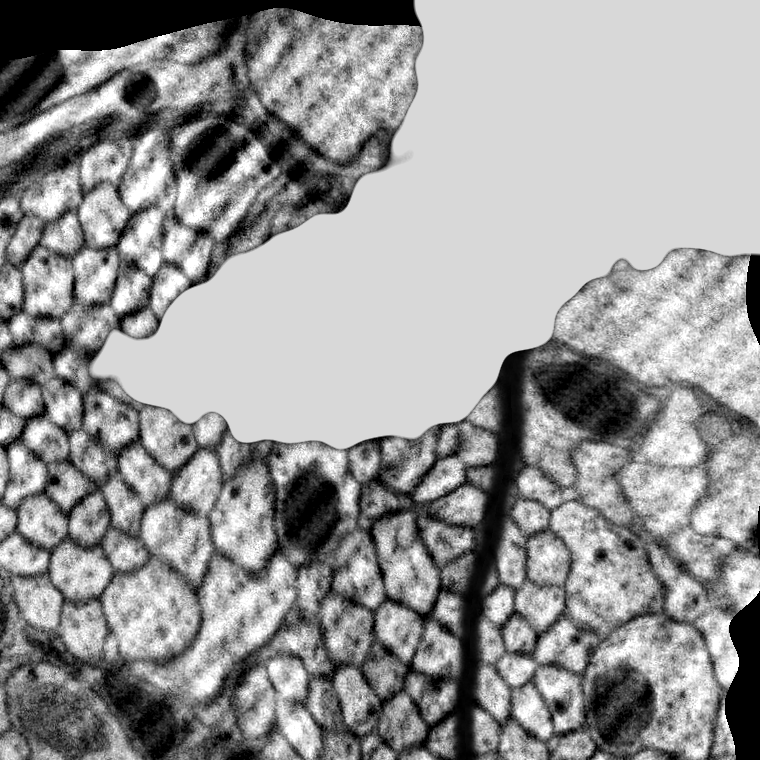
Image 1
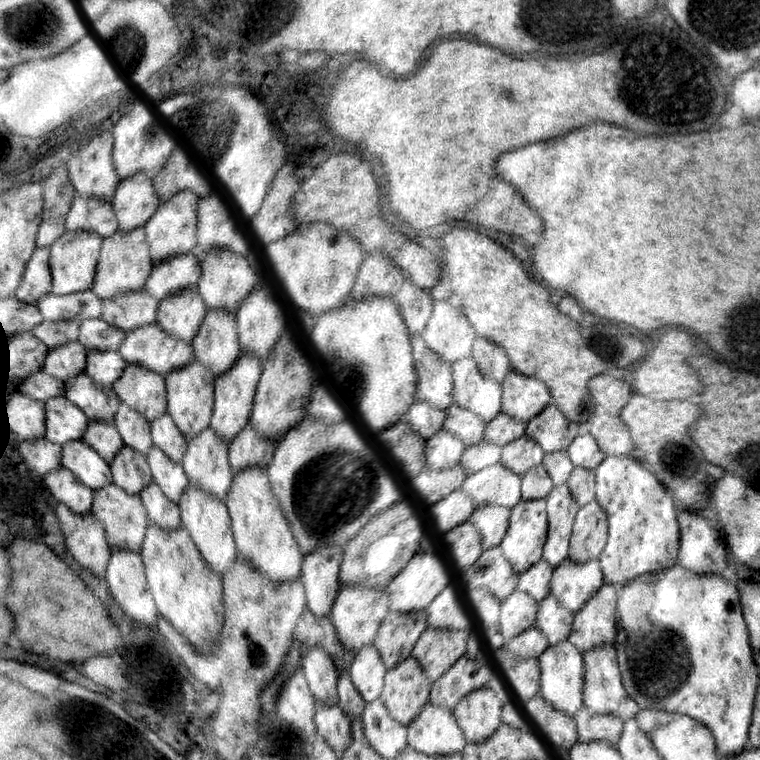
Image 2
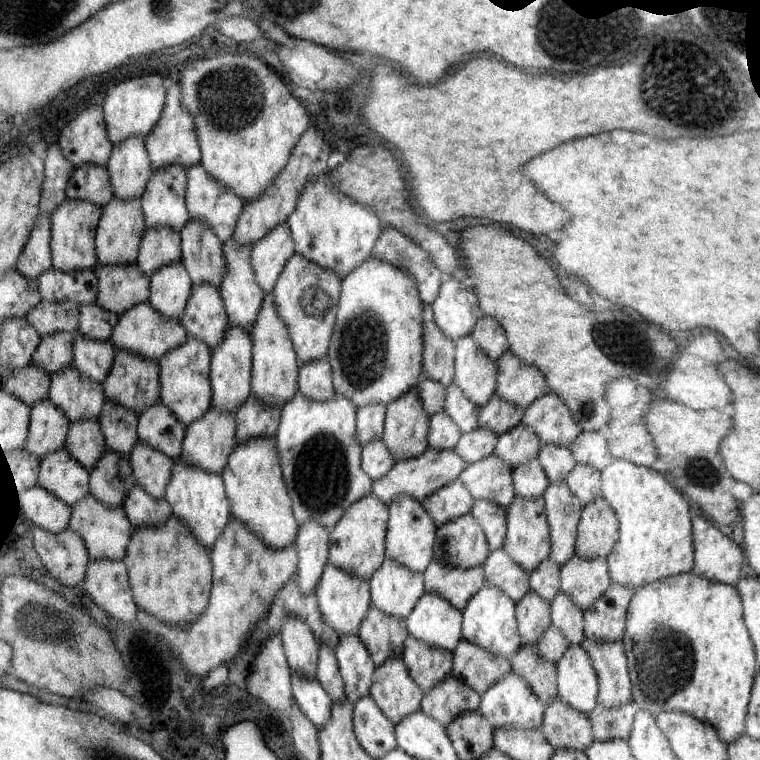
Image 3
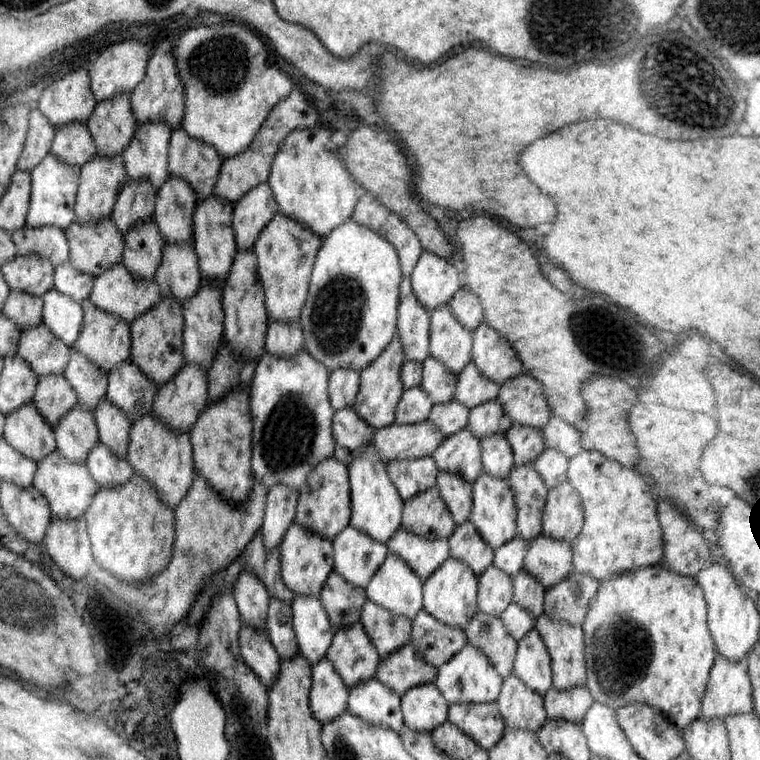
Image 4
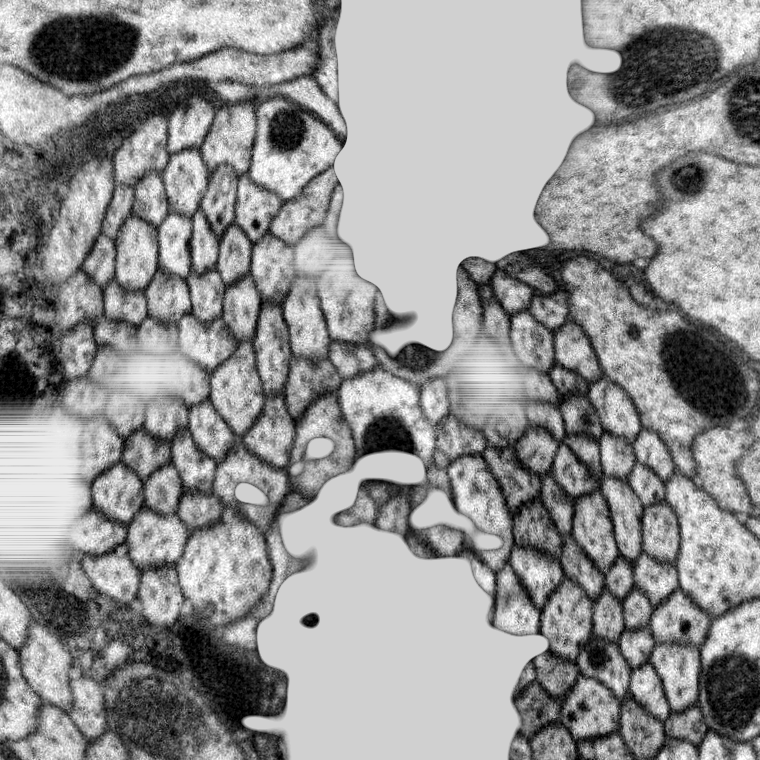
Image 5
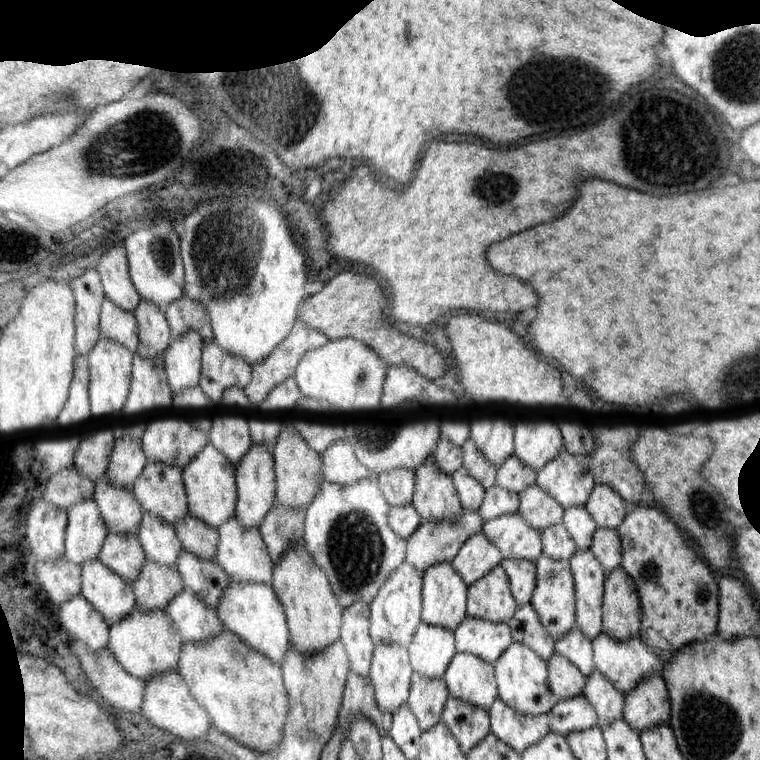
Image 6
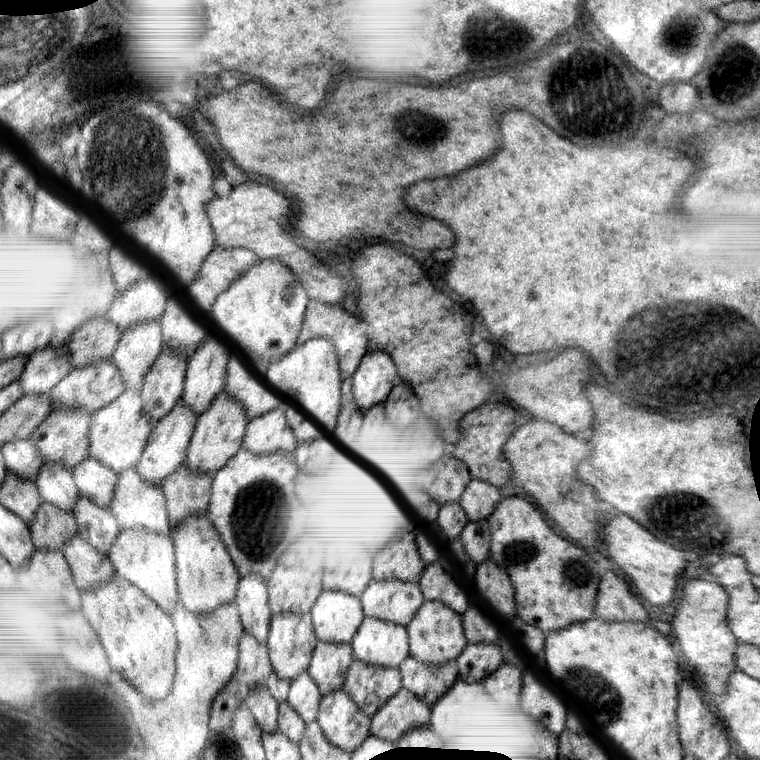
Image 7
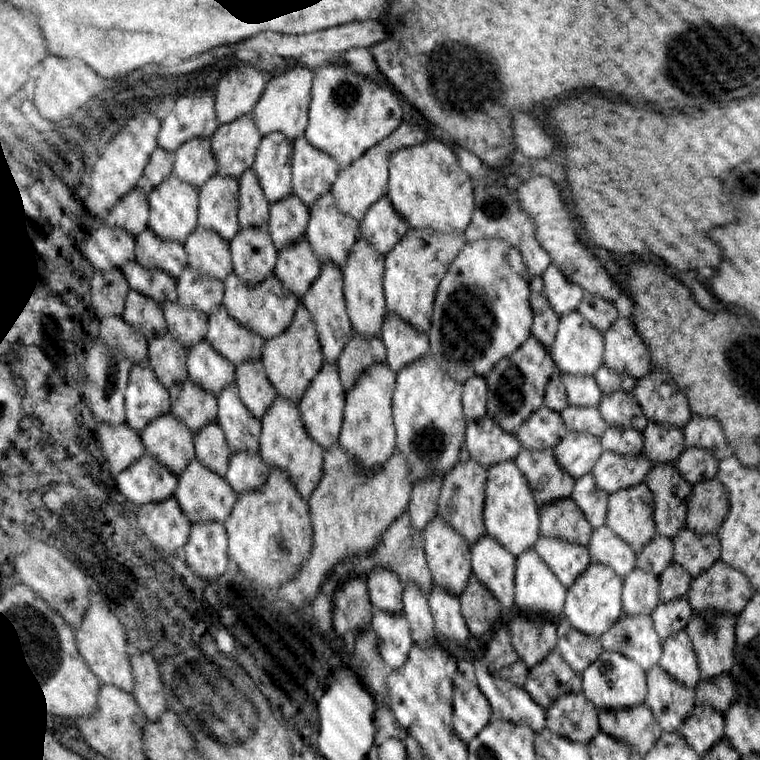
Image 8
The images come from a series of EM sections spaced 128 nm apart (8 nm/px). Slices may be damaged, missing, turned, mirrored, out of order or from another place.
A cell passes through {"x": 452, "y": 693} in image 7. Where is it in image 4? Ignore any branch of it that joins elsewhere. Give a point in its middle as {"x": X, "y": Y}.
{"x": 469, "y": 678}

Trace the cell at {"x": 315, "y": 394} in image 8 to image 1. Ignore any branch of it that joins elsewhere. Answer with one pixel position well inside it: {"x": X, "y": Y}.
{"x": 197, "y": 486}

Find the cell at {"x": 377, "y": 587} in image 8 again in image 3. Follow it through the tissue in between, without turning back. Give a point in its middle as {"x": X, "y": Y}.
{"x": 301, "y": 648}

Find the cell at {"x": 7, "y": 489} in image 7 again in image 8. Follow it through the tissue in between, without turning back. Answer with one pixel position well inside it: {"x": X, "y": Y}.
{"x": 194, "y": 404}

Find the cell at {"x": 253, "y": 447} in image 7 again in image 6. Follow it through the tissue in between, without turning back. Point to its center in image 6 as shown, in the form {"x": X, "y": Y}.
{"x": 341, "y": 468}

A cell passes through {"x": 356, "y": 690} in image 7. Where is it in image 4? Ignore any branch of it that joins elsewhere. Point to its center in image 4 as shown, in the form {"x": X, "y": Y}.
{"x": 389, "y": 633}

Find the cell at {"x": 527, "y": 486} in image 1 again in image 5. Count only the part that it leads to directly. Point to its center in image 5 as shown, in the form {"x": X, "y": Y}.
{"x": 650, "y": 450}

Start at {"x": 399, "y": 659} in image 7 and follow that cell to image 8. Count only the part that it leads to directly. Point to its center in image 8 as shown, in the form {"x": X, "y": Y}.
{"x": 540, "y": 591}

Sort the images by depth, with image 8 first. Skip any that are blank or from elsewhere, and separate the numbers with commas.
8, 5, 1, 4, 3, 2, 6, 7

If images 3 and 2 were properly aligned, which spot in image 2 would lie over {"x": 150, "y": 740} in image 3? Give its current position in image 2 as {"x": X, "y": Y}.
{"x": 165, "y": 733}

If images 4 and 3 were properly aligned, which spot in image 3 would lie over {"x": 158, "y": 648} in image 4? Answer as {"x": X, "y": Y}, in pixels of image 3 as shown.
{"x": 203, "y": 673}

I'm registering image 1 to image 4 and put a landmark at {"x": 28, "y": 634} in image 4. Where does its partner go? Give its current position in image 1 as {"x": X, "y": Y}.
{"x": 51, "y": 743}

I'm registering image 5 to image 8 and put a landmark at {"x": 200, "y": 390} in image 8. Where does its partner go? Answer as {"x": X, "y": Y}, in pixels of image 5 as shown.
{"x": 157, "y": 414}

